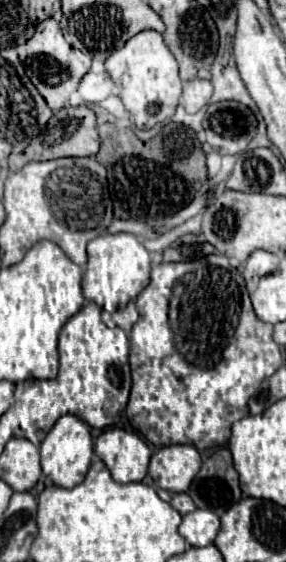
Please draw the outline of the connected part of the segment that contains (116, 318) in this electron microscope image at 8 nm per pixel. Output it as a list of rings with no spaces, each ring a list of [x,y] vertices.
[[[131,301],[125,309],[117,309],[117,311],[113,311],[113,313],[109,313],[109,311],[105,311],[105,309],[101,309],[101,321],[109,327],[109,329],[115,329],[115,327],[121,327],[125,333],[127,333],[127,337],[129,337],[129,331],[131,331],[131,327],[137,323],[137,307],[135,307],[135,303]]]

